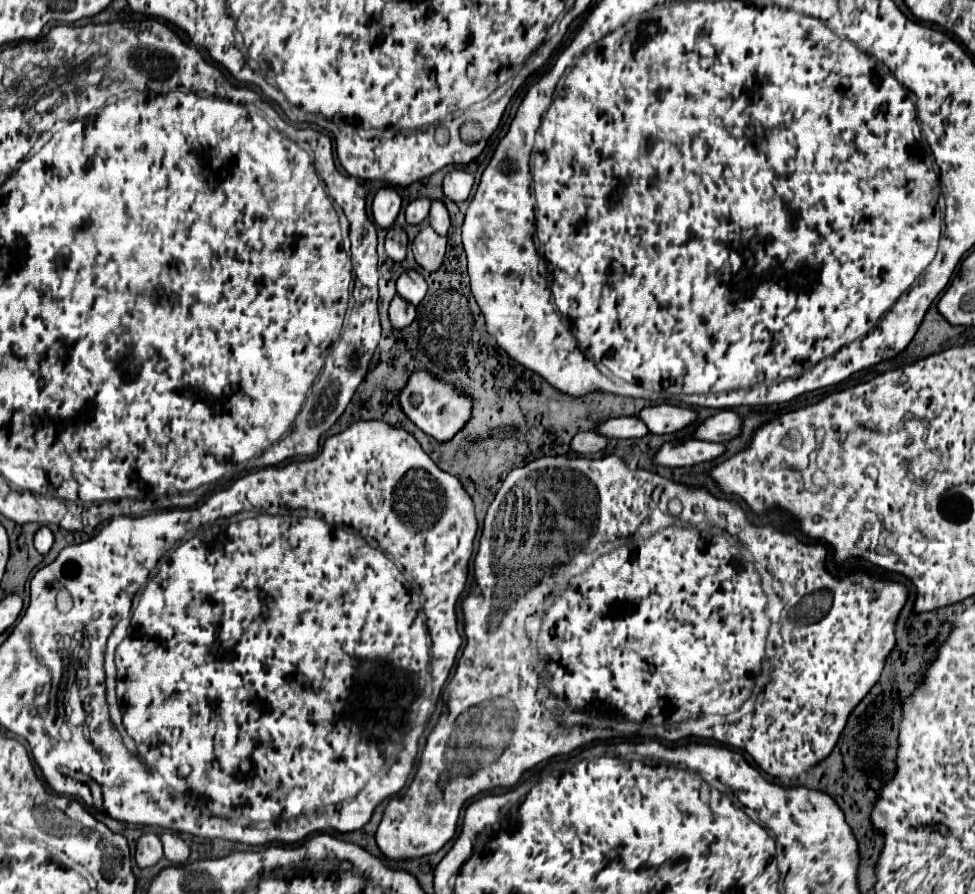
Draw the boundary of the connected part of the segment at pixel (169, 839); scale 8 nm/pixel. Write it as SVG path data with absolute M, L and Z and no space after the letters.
M162 832L162 834L160 834L160 842L162 842L162 846L164 846L164 856L166 856L170 862L182 864L182 862L188 860L190 848L188 848L188 844L186 844L180 836L176 836L176 834L172 834L172 832Z

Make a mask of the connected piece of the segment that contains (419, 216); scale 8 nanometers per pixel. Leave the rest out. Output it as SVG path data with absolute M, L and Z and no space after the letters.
M416 198L406 208L406 222L420 224L426 220L428 212L430 212L430 198Z

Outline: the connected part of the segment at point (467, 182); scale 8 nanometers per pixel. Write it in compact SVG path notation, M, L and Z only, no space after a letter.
M452 170L444 178L444 194L454 202L466 200L472 192L472 186L474 186L474 176L464 170Z

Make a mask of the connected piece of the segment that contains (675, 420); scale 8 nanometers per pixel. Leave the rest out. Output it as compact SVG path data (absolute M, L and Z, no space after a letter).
M660 404L660 406L650 406L644 408L638 418L646 422L652 434L672 434L678 430L684 430L692 426L698 418L698 414L690 408L680 408L680 406L670 406L670 404Z

